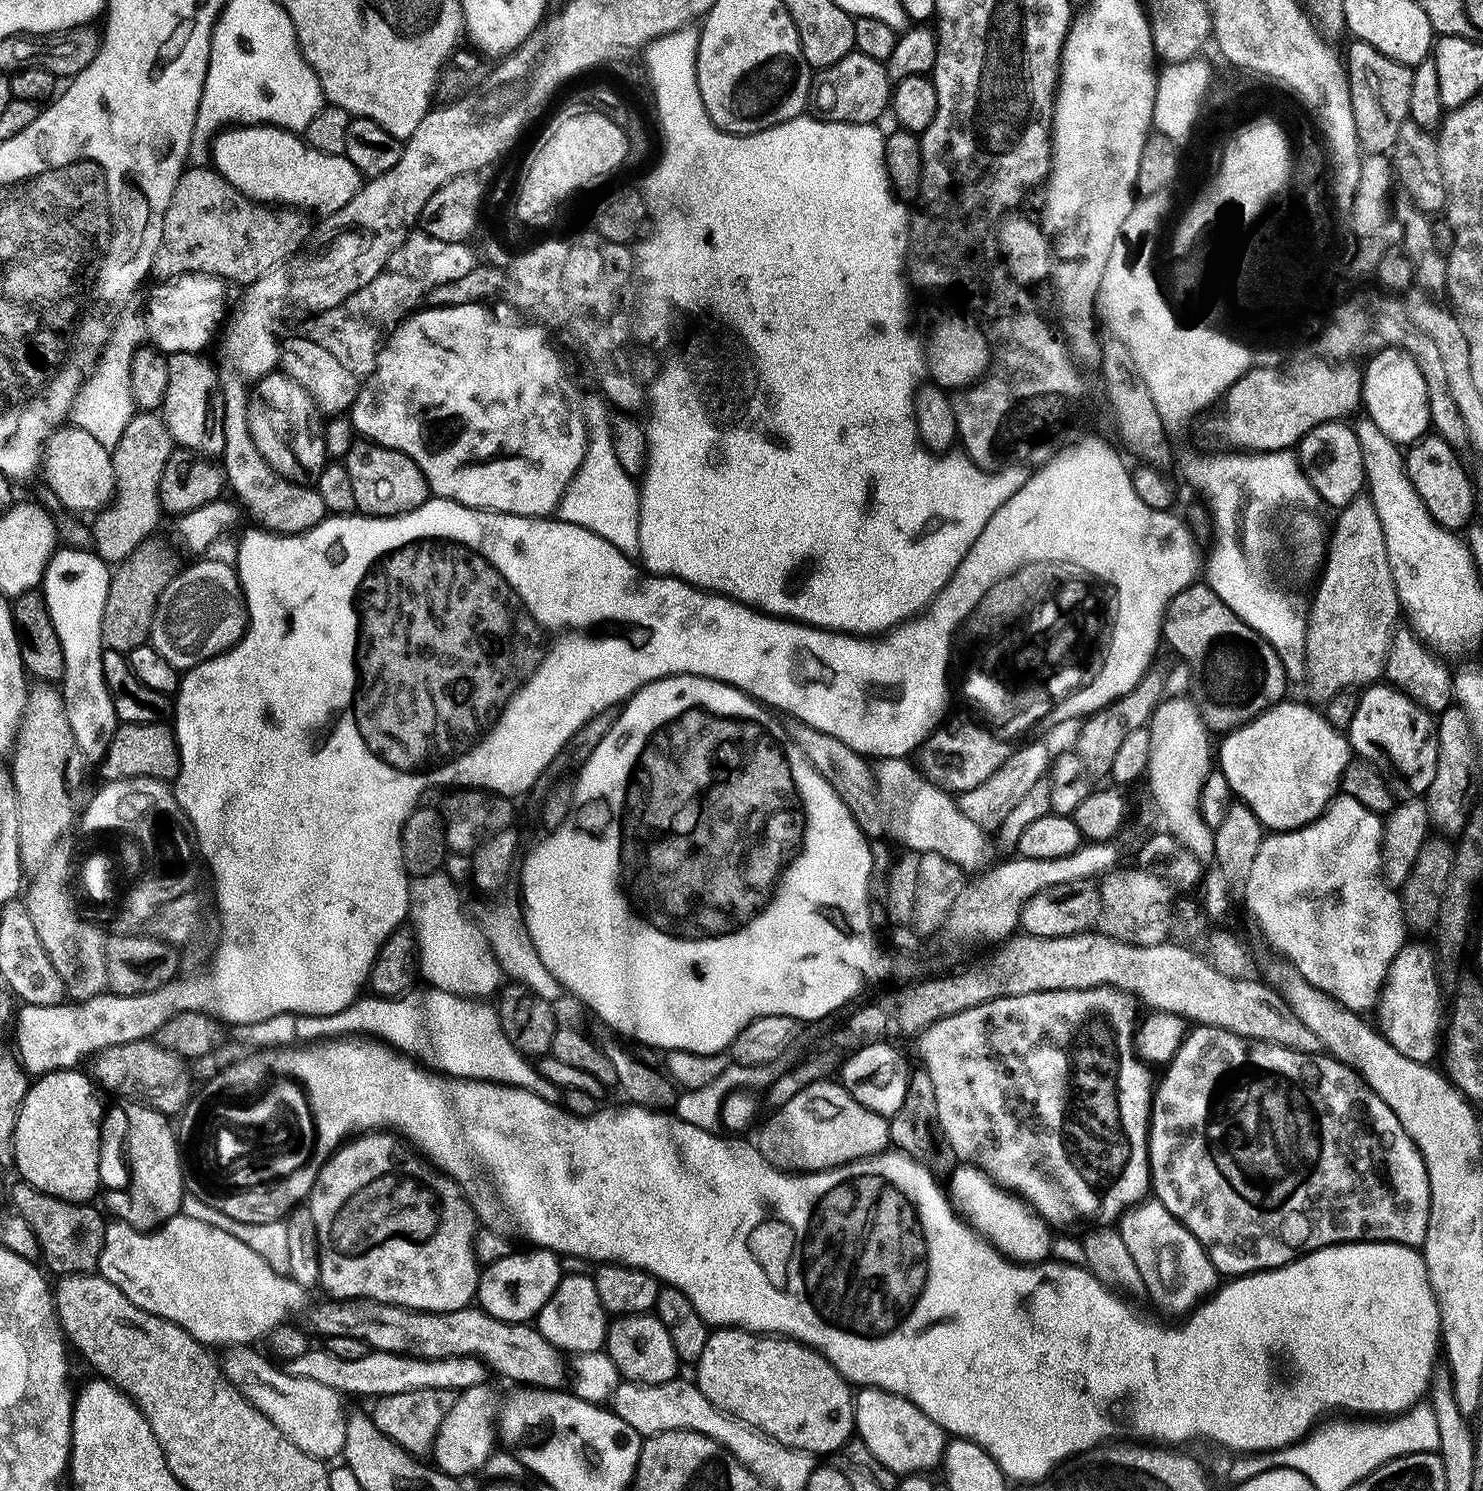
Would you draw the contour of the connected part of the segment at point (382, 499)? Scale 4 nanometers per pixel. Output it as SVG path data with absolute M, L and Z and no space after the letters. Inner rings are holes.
M360 438L353 443L352 449L342 458L342 462L346 466L346 474L350 476L350 487L354 490L357 513L366 516L401 516L422 506L425 500L429 499L428 483L424 475L410 457L398 450L390 450L386 446Z

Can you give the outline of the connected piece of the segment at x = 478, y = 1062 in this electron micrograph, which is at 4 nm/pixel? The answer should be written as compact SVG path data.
M433 986L427 990L429 992L413 991L399 998L368 994L338 1014L296 1016L296 1036L300 1039L297 1041L324 1042L329 1038L352 1038L357 1034L379 1038L445 1076L491 1080L494 1084L525 1088L553 1102L561 1099L562 1089L545 1078L539 1067L533 1061L531 1064L528 1061L531 1059L513 1043L509 1033L507 1036L500 1029L500 1020L488 1002Z

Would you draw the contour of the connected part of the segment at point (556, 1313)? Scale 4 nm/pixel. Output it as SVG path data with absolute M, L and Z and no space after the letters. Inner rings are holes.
M588 1274L561 1275L554 1294L534 1318L534 1327L542 1338L564 1354L599 1353L603 1349L609 1323L609 1313L605 1312L602 1302L598 1302L598 1290L594 1290L594 1282Z

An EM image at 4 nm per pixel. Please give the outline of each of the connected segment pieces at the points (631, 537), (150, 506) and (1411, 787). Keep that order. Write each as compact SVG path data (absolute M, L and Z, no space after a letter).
M596 390L589 396L587 393L582 403L588 445L576 473L560 498L558 516L559 519L574 526L582 526L598 534L598 538L610 542L610 546L614 546L623 556L632 558L638 552L637 518L640 513L640 496L633 477L628 476L626 470L622 470L622 466L618 466L618 458L614 454L612 441L614 412L608 401Z
M140 410L133 415L126 430L122 430L122 438L111 449L114 495L107 506L95 513L93 520L96 521L90 524L91 551L109 566L115 566L120 560L133 555L162 517L156 491L162 478L162 466L166 466L166 458L170 458L173 447L163 415Z
M1375 684L1363 689L1346 735L1355 755L1373 763L1395 782L1394 791L1399 799L1420 800L1432 791L1438 756L1435 721L1431 713L1397 688Z

